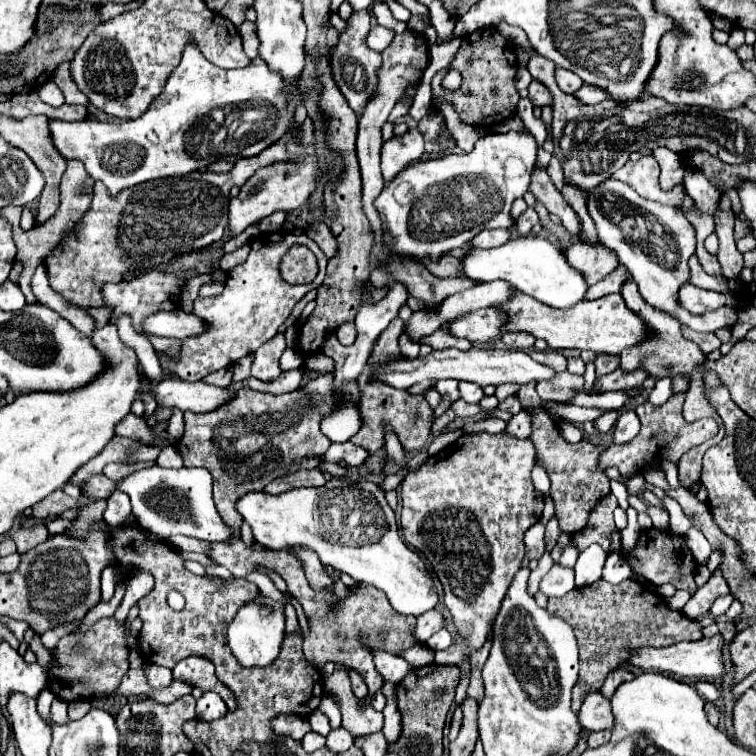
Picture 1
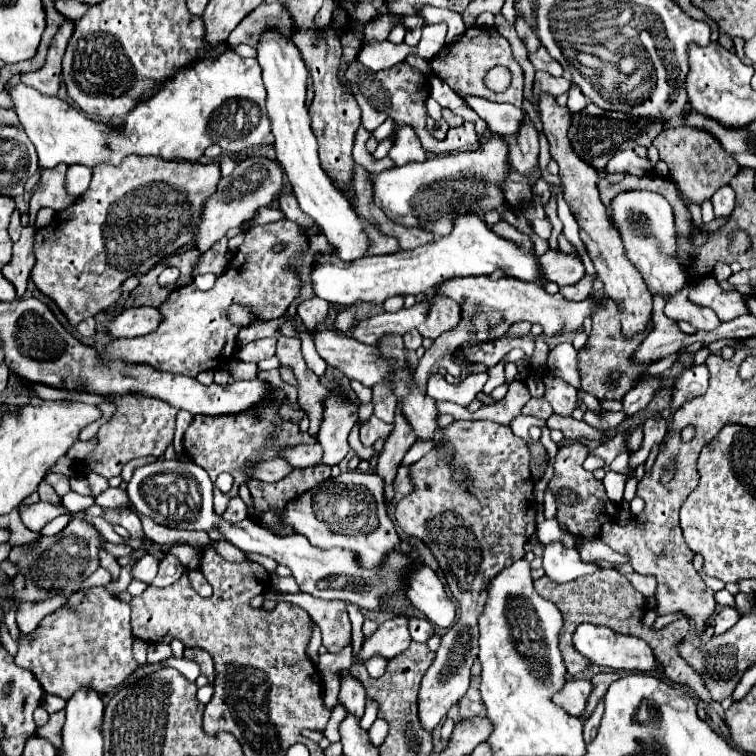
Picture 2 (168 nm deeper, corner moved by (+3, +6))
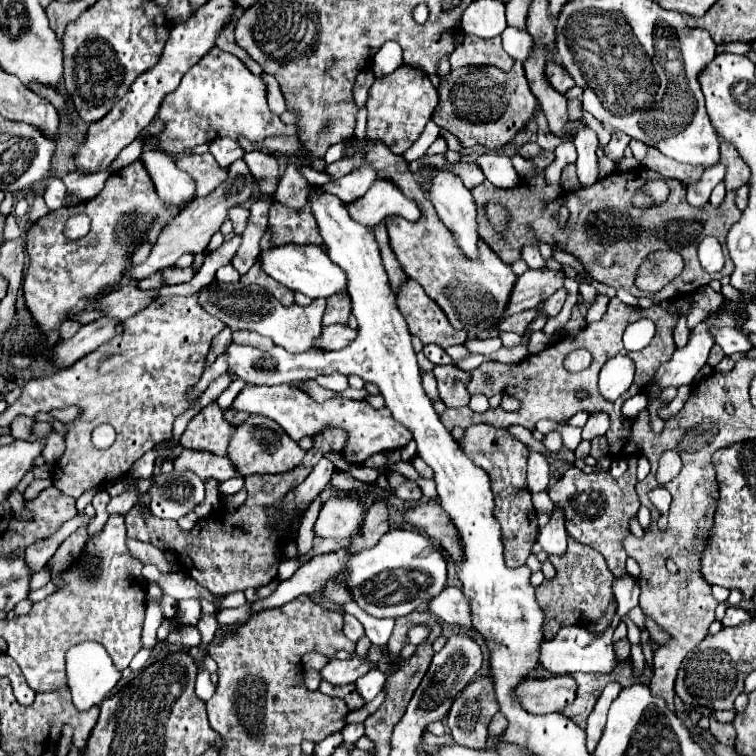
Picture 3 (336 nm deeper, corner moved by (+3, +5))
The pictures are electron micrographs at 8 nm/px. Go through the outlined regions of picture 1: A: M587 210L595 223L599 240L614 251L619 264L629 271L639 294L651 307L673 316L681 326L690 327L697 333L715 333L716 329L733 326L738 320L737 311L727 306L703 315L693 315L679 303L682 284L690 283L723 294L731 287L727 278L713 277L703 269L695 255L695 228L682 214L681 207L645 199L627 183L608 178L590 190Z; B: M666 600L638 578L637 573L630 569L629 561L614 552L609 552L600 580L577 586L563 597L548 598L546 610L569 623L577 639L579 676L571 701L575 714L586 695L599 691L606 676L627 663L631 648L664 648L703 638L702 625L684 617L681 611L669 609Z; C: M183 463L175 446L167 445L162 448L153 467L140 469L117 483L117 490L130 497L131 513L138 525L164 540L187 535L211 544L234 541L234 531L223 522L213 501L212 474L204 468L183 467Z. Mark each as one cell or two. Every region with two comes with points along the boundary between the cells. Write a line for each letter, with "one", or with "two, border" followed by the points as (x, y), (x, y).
A: two, border (694, 254), (688, 259), (689, 282)
B: two, border (601, 578), (613, 583), (618, 583), (626, 578), (638, 578)
C: two, border (156, 464), (169, 468), (182, 467)

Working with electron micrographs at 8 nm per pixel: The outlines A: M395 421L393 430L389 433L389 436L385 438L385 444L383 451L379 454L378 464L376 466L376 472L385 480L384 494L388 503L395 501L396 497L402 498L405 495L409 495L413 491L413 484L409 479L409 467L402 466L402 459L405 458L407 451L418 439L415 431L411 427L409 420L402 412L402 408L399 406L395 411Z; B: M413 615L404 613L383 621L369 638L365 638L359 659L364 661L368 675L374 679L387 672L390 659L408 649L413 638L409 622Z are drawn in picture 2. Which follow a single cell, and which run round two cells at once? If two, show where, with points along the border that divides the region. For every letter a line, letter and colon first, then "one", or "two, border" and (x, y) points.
A: two, border (400, 465), (392, 482), (397, 496)
B: two, border (389, 659), (381, 653), (375, 653), (364, 661)

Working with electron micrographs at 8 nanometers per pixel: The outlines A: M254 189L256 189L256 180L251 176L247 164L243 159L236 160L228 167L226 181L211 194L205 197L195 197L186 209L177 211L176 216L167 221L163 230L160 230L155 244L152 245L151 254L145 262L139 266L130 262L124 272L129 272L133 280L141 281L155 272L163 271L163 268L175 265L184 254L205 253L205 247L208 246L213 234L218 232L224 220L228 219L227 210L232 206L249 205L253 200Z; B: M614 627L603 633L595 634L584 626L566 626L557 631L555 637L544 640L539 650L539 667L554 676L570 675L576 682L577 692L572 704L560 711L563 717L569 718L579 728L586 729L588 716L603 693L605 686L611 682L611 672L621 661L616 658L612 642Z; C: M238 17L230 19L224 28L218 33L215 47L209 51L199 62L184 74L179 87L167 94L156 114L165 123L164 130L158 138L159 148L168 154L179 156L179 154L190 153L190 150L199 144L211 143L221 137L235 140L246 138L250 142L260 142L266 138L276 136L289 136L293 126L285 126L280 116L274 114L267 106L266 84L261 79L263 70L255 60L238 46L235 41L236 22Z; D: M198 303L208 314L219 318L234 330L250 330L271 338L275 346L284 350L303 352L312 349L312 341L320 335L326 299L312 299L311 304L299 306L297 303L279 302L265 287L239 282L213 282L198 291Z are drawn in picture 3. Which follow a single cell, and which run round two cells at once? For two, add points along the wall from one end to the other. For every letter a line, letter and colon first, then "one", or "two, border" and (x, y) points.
A: one
B: two, border (609, 673), (578, 671), (570, 675)
C: two, border (215, 47), (232, 53), (252, 73), (260, 78)
D: one

